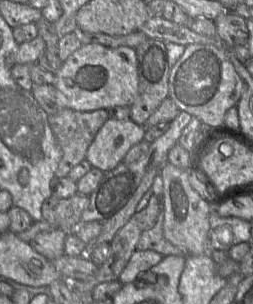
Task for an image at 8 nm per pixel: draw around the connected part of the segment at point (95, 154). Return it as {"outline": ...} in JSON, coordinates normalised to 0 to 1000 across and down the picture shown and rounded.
{"outline":[[[431,388],[383,434],[336,523],[407,566],[443,559],[534,474],[565,461],[573,428],[514,388]]]}

